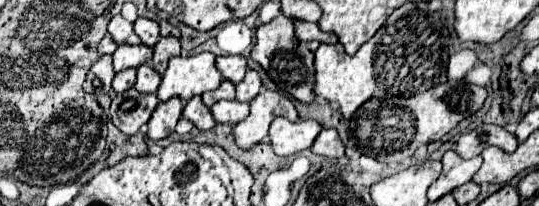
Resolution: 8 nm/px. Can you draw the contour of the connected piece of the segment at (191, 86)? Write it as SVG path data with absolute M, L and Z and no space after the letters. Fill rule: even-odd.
M211 52L197 56L177 56L169 60L157 96L161 102L175 96L191 100L197 94L219 88L221 82L223 76L215 68L215 56Z

